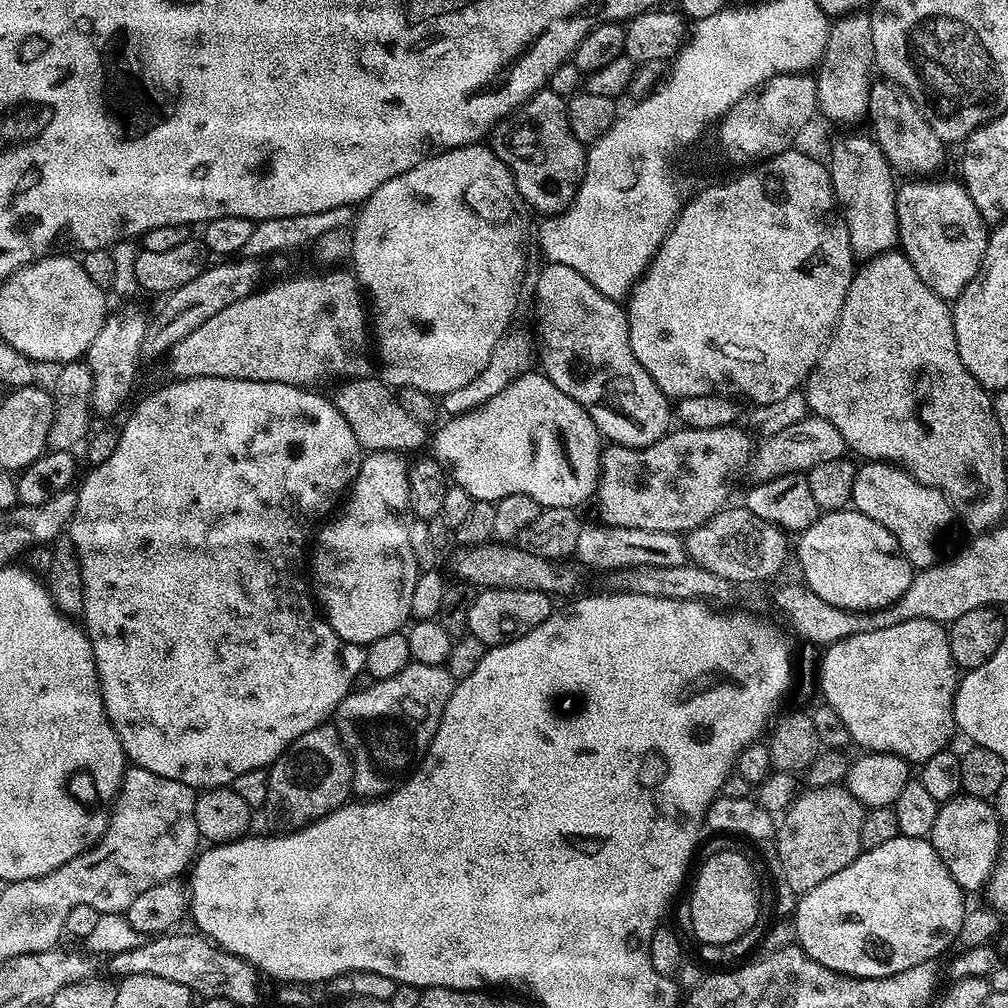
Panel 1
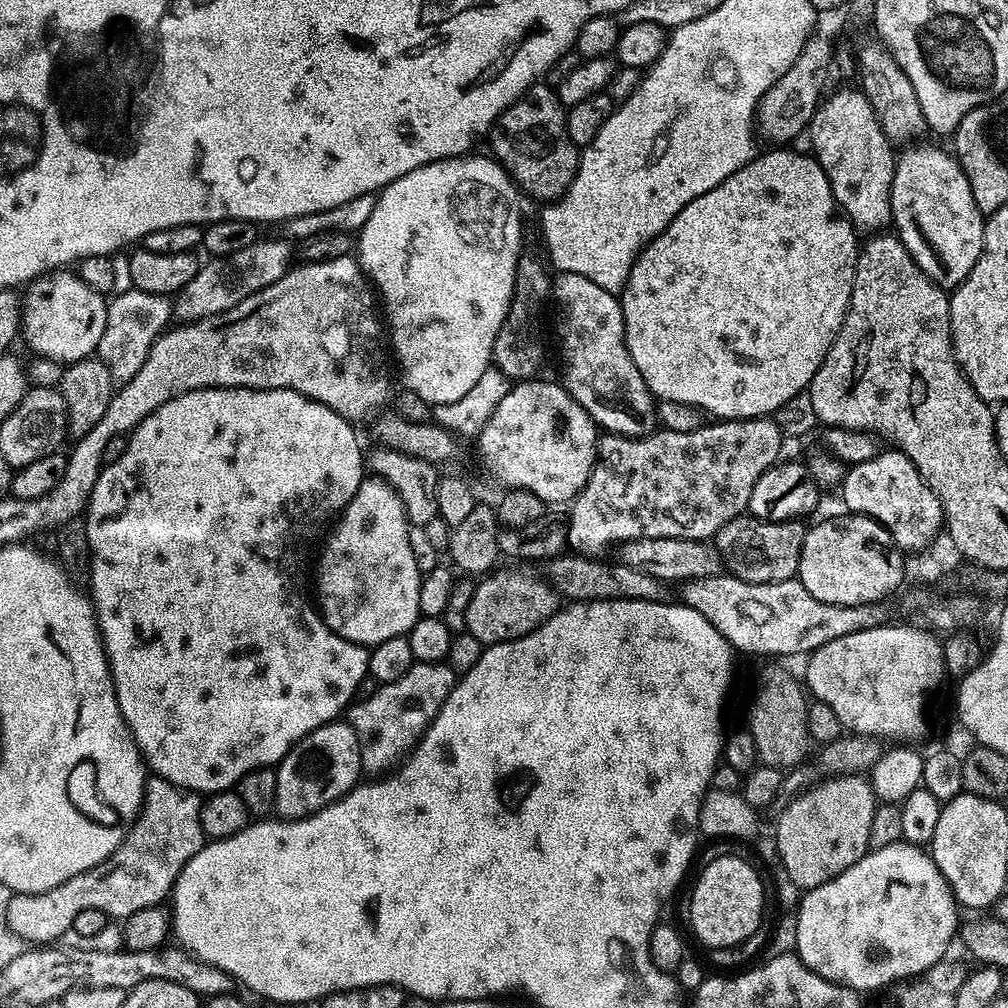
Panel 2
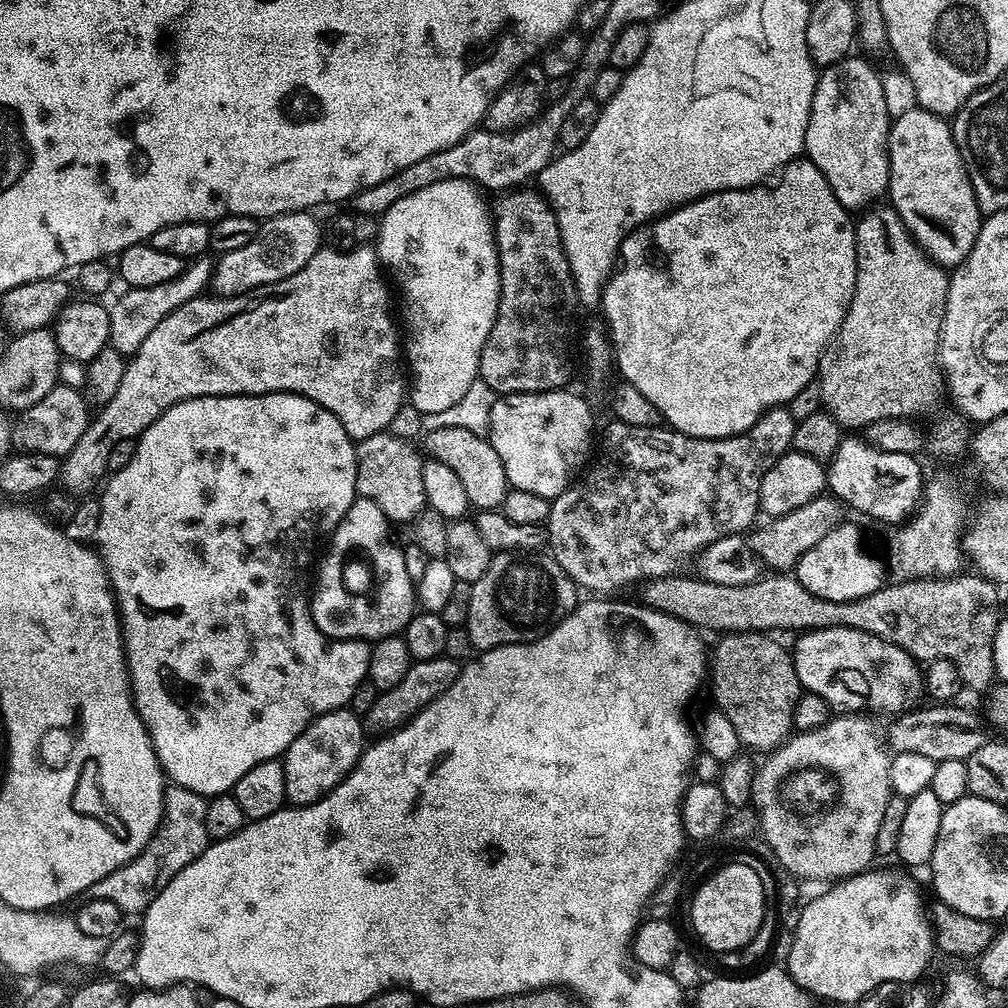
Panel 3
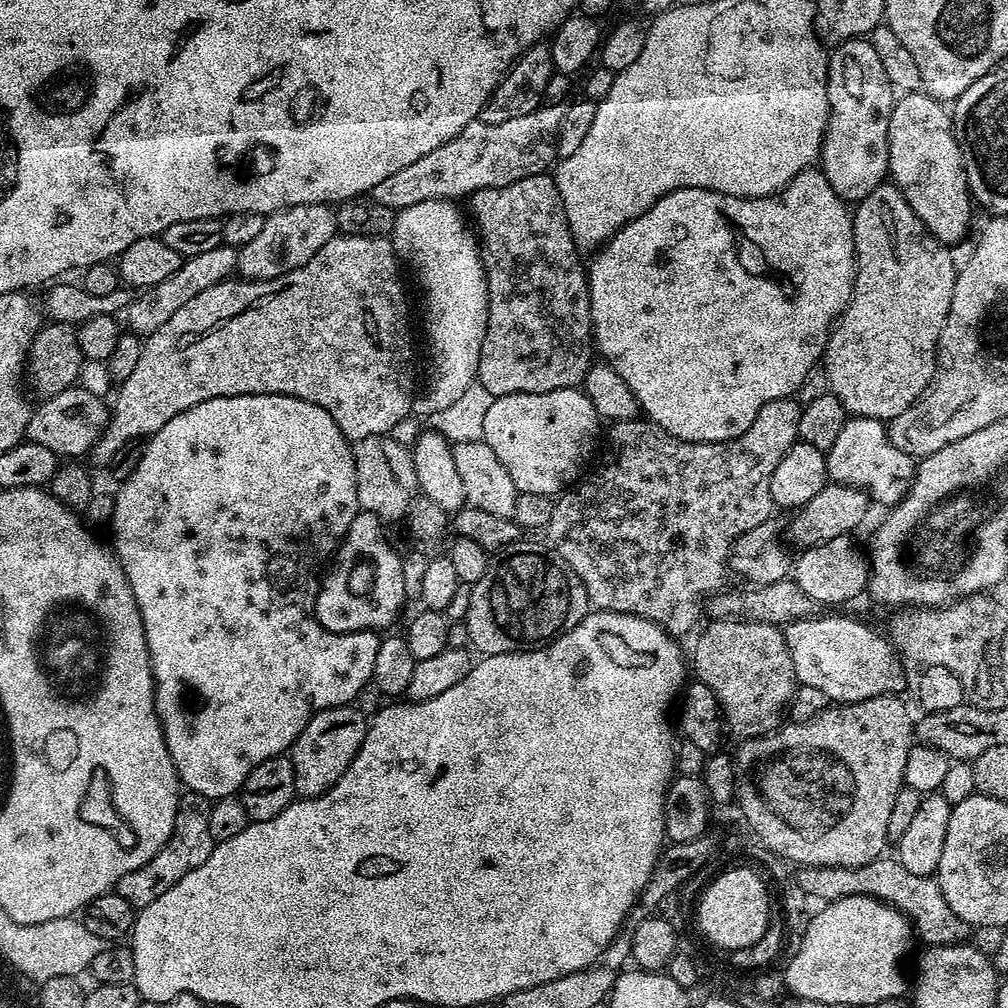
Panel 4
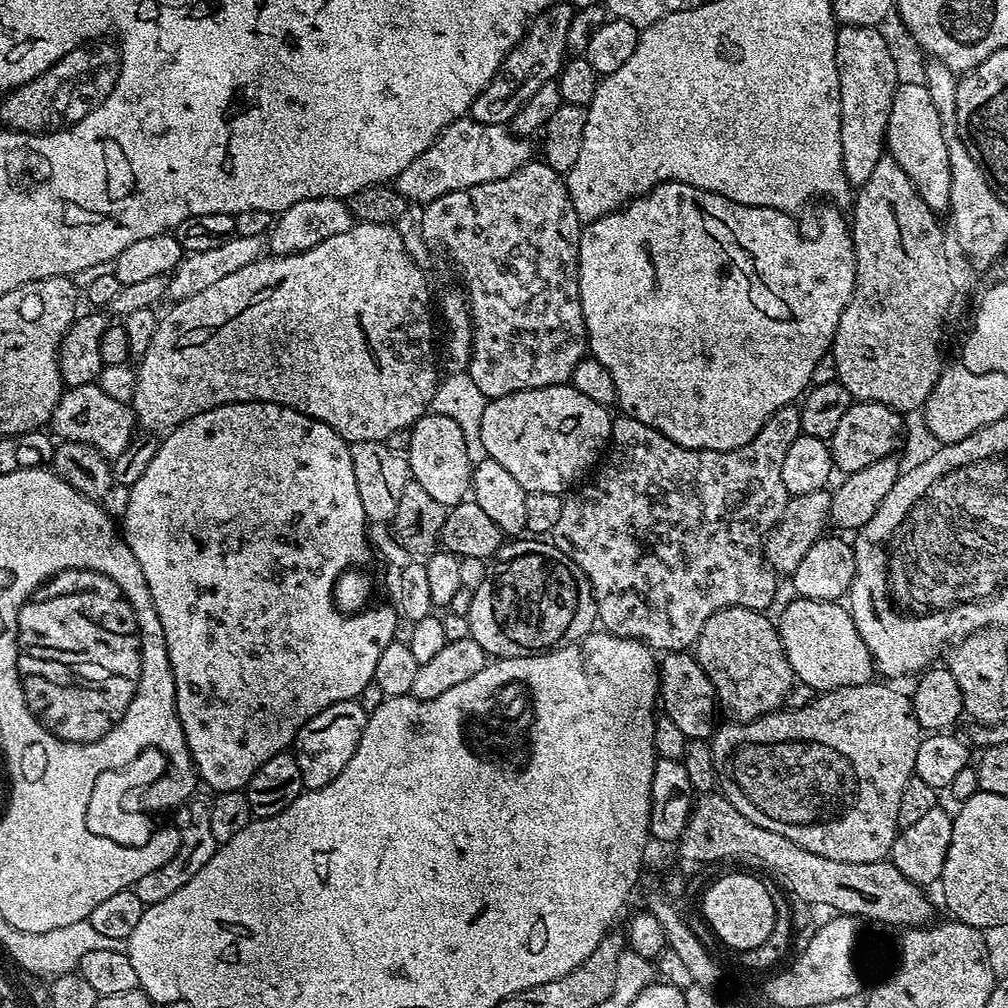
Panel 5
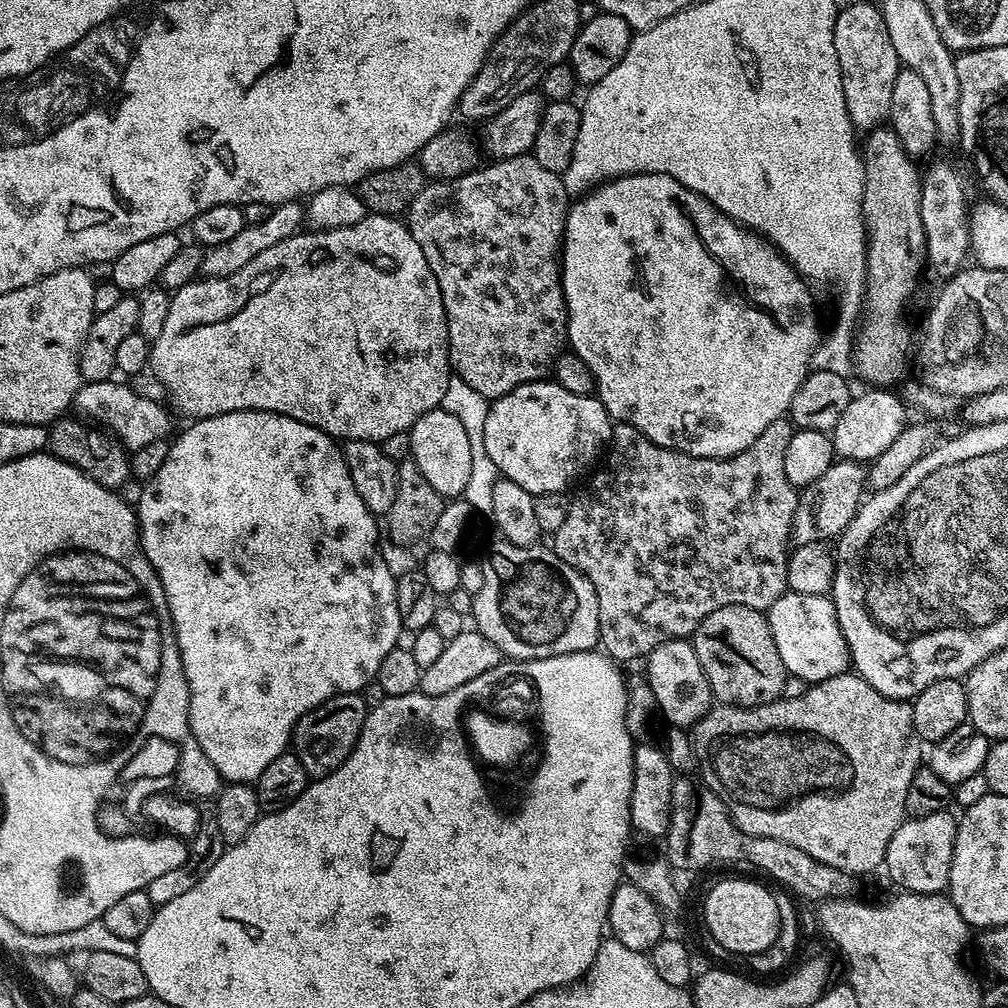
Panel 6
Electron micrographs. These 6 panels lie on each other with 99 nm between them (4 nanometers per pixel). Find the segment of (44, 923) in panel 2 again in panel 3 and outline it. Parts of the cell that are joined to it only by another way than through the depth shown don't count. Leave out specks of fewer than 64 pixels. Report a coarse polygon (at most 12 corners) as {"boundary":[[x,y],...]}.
{"boundary":[[169,783],[156,835],[90,889],[143,914],[207,850],[208,800]]}

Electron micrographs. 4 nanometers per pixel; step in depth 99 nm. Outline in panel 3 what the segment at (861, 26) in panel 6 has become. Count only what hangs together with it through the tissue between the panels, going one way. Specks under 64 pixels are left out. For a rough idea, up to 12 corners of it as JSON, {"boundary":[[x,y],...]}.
{"boundary":[[856,54],[816,77],[804,152],[849,210],[888,190],[888,96]]}

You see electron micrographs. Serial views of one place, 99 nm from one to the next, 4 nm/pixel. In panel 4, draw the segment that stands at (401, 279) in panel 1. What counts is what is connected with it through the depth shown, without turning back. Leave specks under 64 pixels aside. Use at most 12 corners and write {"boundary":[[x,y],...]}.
{"boundary":[[451,199],[396,212],[397,257],[424,291],[428,381],[416,414],[471,384],[488,273]]}

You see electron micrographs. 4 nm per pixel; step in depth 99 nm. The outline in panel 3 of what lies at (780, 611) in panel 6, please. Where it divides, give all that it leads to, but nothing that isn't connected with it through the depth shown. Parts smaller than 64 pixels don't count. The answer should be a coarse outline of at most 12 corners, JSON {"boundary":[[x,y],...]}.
{"boundary":[[849,628],[803,633],[801,689],[844,714],[911,712],[906,650]]}

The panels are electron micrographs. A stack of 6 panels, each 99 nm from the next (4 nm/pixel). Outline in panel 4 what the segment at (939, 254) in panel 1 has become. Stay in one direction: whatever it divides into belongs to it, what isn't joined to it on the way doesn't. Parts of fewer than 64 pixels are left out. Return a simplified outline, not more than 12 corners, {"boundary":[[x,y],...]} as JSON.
{"boundary":[[923,90],[893,103],[888,170],[929,234],[972,224],[949,109]]}

